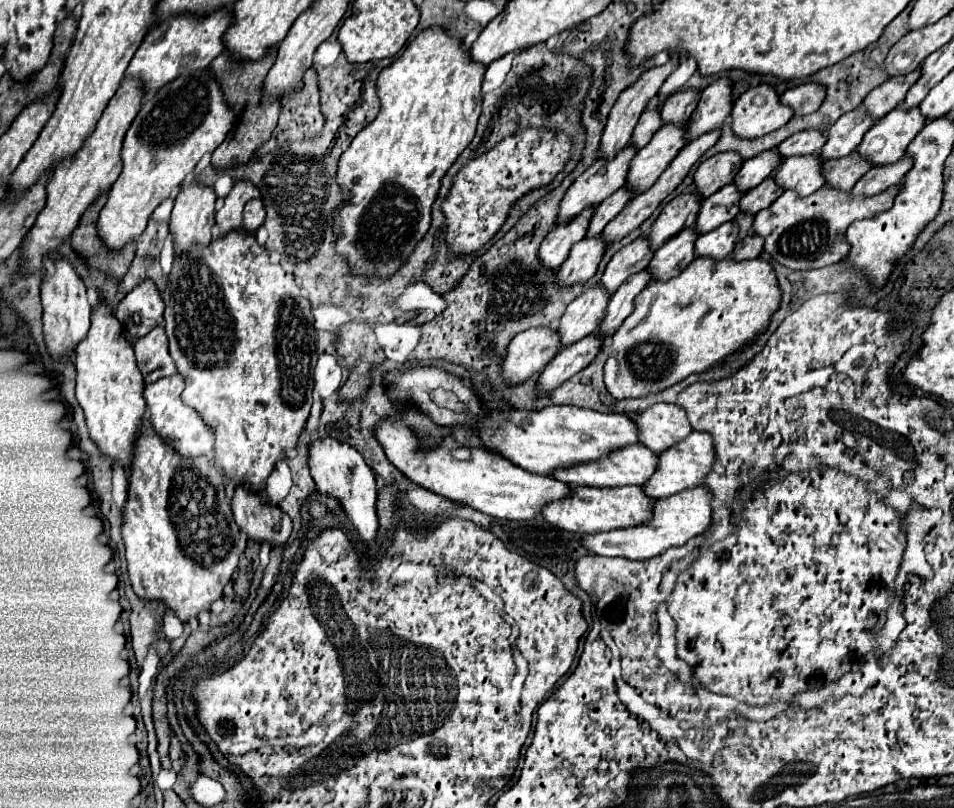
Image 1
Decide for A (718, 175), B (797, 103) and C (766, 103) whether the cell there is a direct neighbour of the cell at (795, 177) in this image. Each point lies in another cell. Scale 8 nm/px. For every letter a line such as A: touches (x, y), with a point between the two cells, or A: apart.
A: apart
B: apart
C: apart

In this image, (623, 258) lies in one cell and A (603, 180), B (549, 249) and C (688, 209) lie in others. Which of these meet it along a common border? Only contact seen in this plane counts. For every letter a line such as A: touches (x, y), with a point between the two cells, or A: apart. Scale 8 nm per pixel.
A: apart
B: apart
C: touches (648, 244)

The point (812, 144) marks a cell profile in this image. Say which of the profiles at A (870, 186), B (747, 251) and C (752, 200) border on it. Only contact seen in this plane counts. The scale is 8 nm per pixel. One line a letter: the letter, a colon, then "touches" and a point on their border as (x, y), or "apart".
A: apart
B: apart
C: apart

